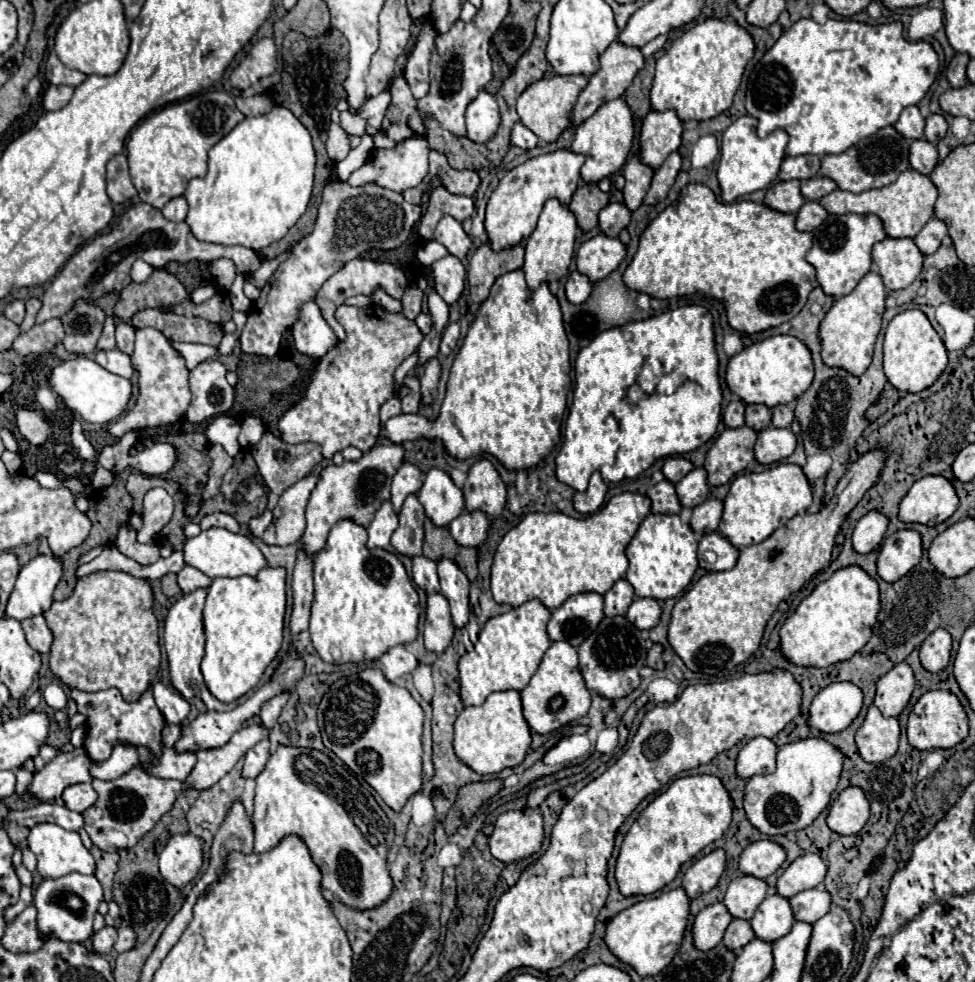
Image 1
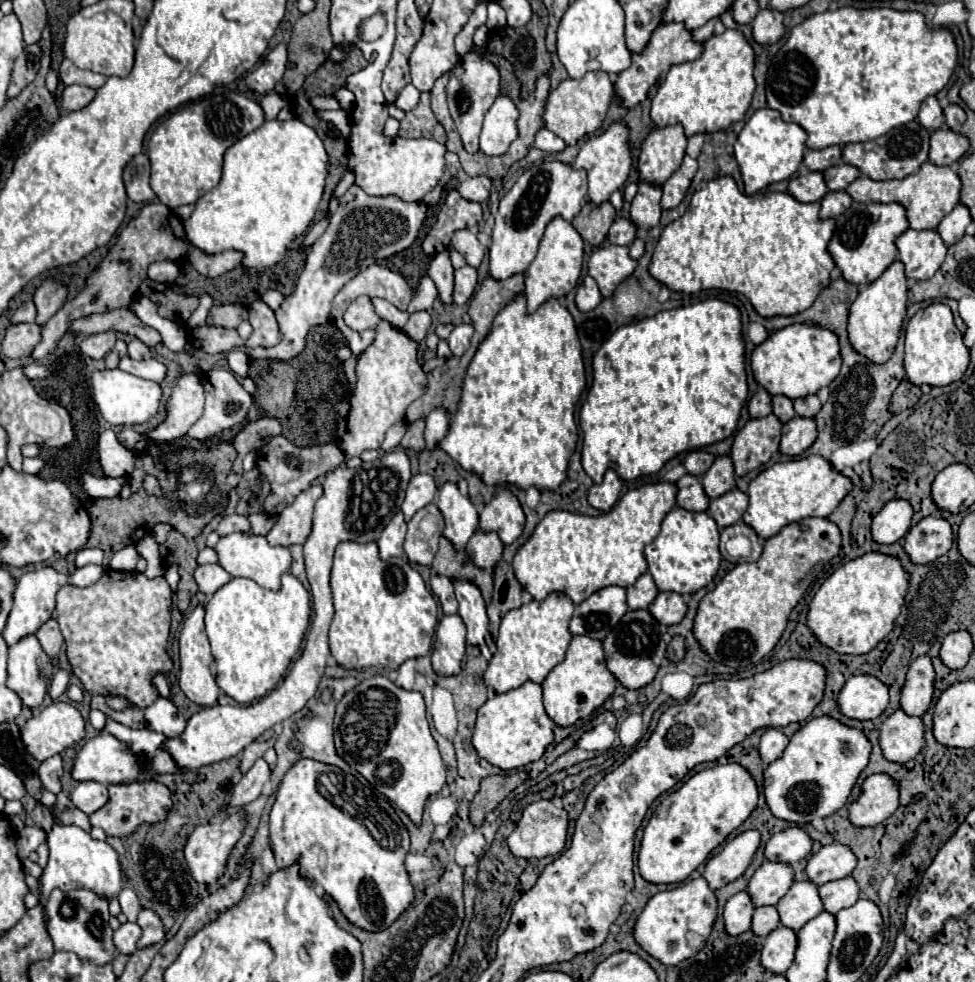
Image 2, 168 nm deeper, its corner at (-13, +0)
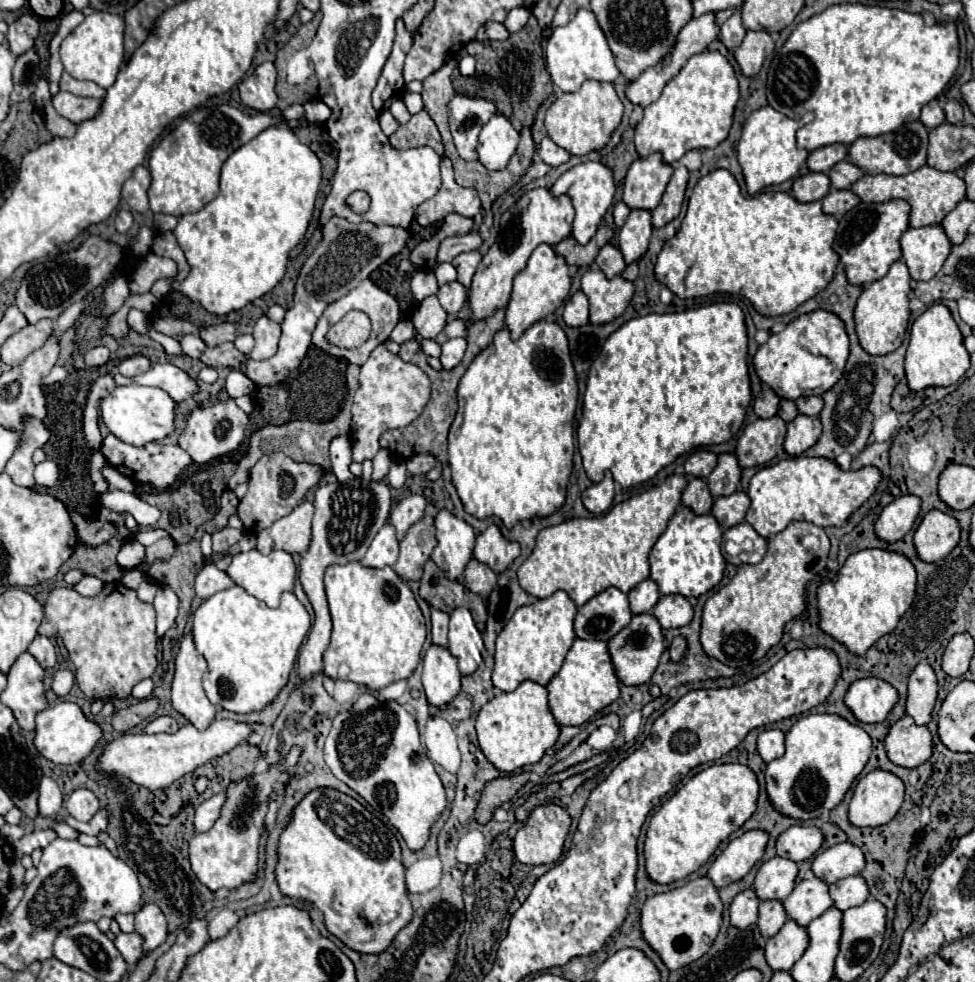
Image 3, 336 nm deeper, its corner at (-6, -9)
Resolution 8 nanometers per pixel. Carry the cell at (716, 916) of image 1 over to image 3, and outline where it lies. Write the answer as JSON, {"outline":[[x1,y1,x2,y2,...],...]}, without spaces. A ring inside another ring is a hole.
{"outline":[[752,889,738,893,730,905,730,925,738,929,748,929,758,919,758,905,760,899,754,895]]}

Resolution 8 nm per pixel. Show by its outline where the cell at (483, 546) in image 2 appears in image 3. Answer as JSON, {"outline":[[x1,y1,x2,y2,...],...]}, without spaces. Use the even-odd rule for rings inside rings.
{"outline":[[472,557,464,569,462,583,466,585,466,589,470,589,478,595,488,595,492,591,492,587,496,585,496,573,486,563,480,563,478,559]]}

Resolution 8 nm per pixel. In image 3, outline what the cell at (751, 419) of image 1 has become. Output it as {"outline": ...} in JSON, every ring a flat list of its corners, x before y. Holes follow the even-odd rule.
{"outline":[[782,399,780,401,780,407,778,407,778,417,782,417,782,421,792,421,794,417,798,415,798,411,796,411,796,405,792,403,792,401,788,401,788,399]]}

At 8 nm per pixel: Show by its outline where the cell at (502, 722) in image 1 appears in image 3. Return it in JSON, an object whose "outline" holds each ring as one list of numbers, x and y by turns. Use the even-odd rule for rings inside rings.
{"outline":[[524,681,518,685,518,689,496,695,480,709,476,719,476,731,484,757,498,771,512,773,524,765,538,763,544,751,556,743,560,727,548,709,546,687,534,681]]}

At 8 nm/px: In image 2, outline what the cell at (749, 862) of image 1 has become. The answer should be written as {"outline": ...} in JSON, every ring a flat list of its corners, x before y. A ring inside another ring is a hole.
{"outline":[[789,826,771,836,765,846,765,856,771,862,787,862,795,864,809,856,813,840,801,826]]}

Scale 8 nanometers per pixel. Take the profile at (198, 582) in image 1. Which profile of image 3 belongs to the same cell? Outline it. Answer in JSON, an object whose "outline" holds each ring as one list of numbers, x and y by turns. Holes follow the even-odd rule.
{"outline":[[204,565,204,569,196,575,194,587,196,587,196,595,200,599,208,599,214,593,228,589,232,585,234,585,234,581,224,571,220,571,216,565]]}

